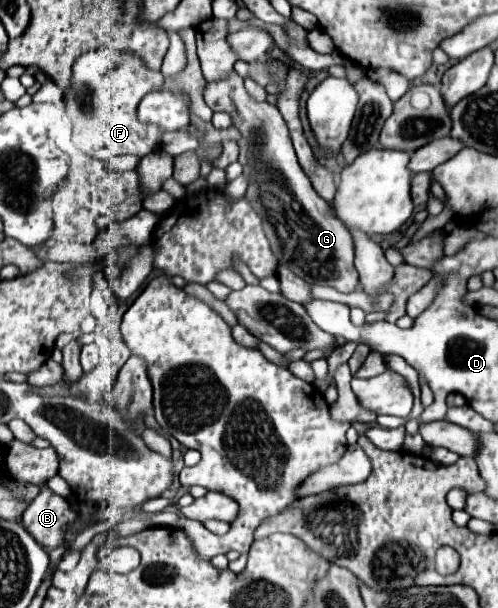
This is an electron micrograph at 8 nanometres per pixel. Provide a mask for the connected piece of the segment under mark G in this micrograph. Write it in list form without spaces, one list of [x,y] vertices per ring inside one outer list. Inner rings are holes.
[[[235,73],[225,81],[207,83],[205,103],[213,111],[231,113],[233,125],[243,135],[239,141],[239,163],[243,165],[243,173],[251,179],[247,199],[263,219],[265,235],[279,263],[289,267],[307,283],[327,285],[341,293],[351,293],[357,285],[351,233],[339,219],[335,219],[331,205],[315,195],[311,181],[299,167],[289,129],[279,109],[267,101],[255,103],[249,99],[243,79]]]

